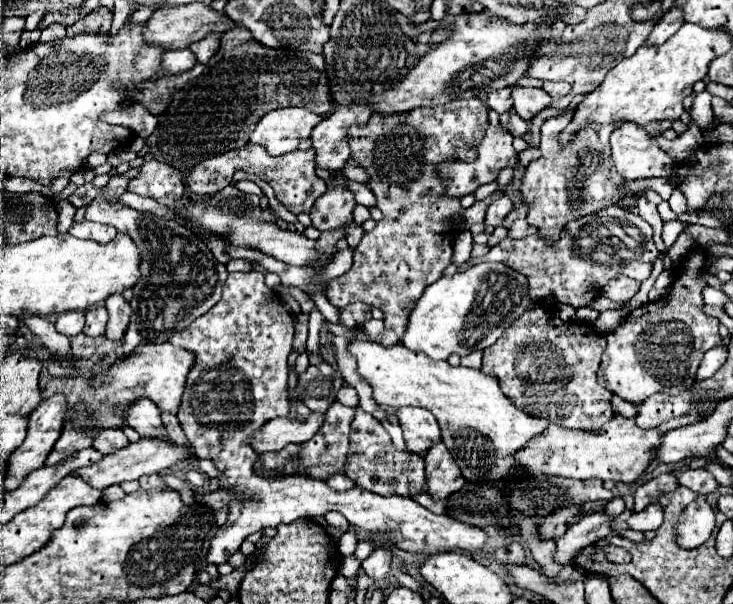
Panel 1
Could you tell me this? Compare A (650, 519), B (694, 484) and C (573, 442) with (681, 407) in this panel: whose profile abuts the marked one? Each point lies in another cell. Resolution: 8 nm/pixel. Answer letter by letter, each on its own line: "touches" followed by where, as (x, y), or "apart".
A: apart
B: apart
C: touches (662, 423)

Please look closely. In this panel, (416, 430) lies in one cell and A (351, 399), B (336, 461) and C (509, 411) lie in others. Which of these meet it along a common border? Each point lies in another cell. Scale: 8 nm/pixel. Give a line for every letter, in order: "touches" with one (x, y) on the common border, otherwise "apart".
A: apart
B: apart
C: touches (430, 412)

